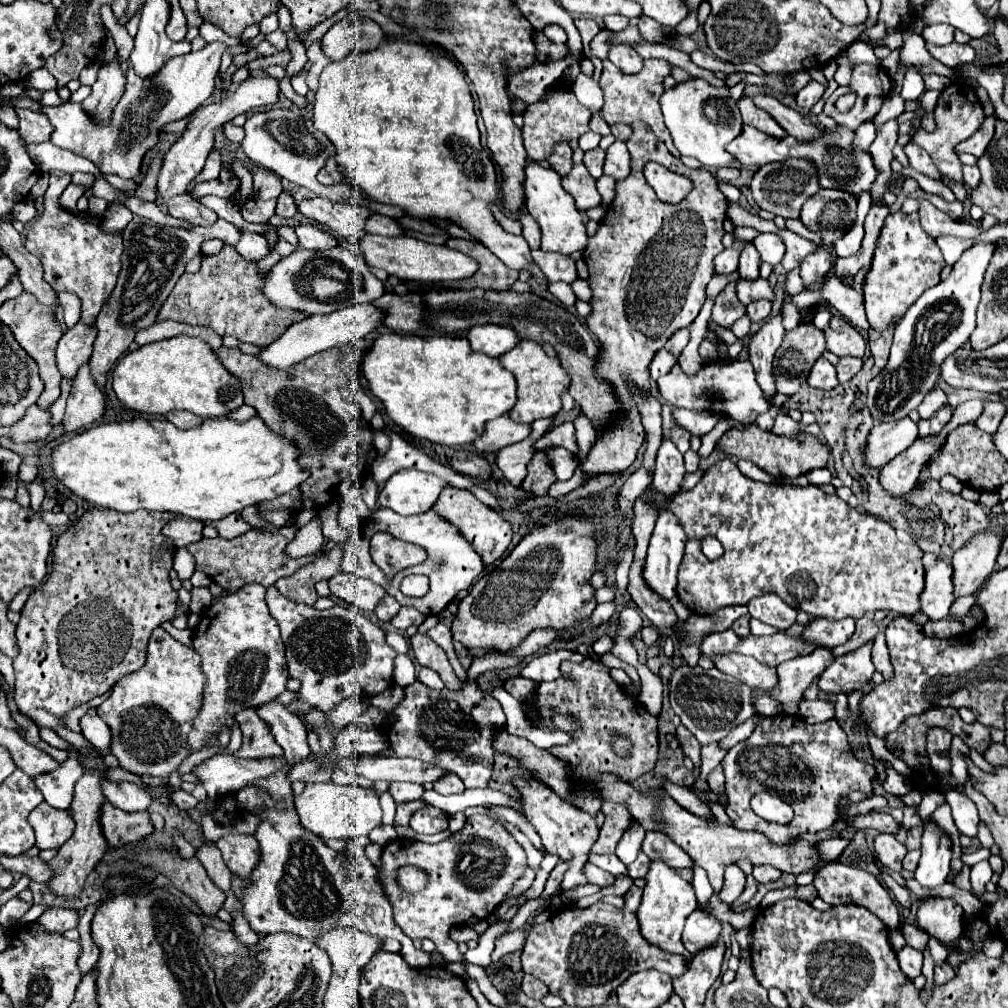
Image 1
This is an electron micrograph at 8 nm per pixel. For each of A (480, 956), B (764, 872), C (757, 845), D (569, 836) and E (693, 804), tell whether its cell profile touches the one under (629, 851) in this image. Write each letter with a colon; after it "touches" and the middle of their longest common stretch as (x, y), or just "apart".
A: apart
B: apart
C: touches (640, 825)
D: apart
E: apart

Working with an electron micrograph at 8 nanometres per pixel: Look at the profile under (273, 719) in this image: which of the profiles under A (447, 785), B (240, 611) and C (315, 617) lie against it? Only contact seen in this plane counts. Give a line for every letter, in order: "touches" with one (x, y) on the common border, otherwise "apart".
A: apart
B: touches (265, 703)
C: touches (293, 712)

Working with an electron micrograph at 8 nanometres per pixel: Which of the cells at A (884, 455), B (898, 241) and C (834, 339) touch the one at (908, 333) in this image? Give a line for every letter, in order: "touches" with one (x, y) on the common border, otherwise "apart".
A: touches (892, 420)
B: touches (916, 300)
C: apart

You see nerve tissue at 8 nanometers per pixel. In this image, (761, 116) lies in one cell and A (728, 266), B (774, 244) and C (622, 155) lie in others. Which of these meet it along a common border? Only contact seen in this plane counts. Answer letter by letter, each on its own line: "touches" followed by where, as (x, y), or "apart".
A: apart
B: apart
C: apart

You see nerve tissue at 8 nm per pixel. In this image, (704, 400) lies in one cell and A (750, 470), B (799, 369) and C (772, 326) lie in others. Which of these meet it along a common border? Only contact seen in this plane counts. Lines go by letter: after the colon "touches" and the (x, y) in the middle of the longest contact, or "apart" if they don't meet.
A: apart
B: touches (783, 394)
C: touches (758, 384)

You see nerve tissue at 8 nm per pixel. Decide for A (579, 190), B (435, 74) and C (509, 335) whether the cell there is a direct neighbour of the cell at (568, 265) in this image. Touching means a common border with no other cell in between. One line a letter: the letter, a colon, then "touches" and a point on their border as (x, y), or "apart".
A: apart
B: touches (538, 267)
C: apart

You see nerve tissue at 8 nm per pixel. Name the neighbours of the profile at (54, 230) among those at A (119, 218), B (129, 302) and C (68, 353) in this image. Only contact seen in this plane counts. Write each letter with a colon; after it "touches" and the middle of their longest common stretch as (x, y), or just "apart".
A: touches (108, 231)
B: touches (116, 278)
C: touches (86, 324)

